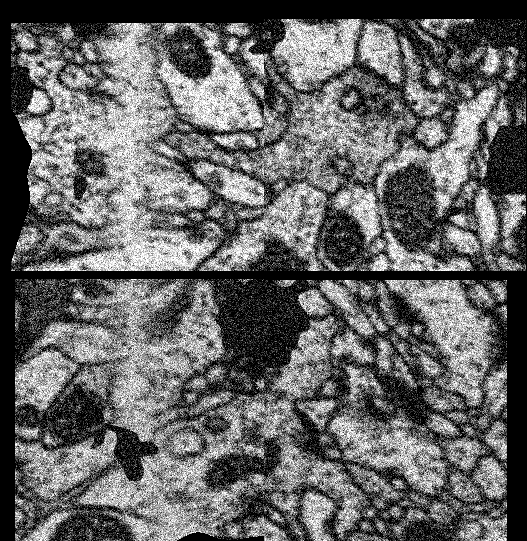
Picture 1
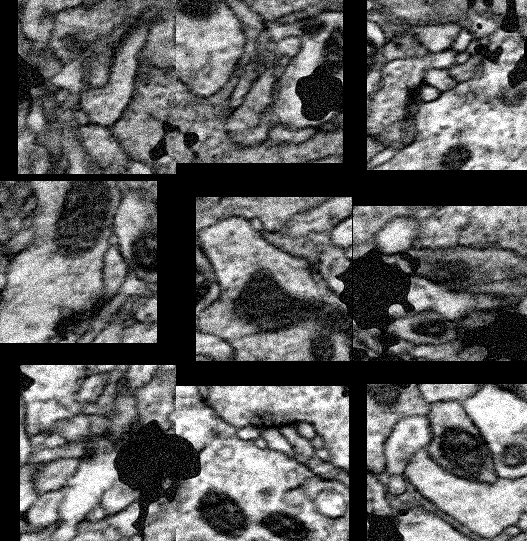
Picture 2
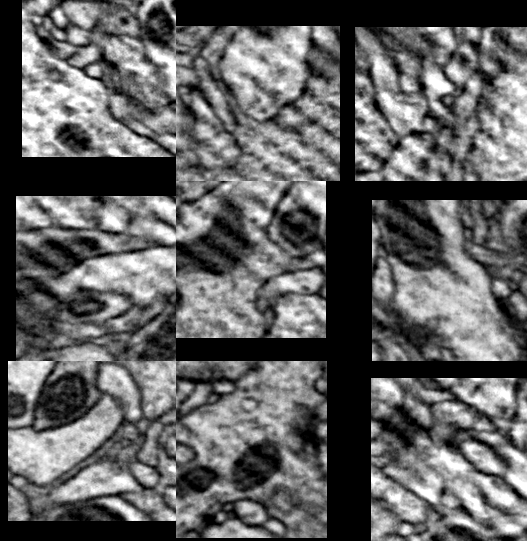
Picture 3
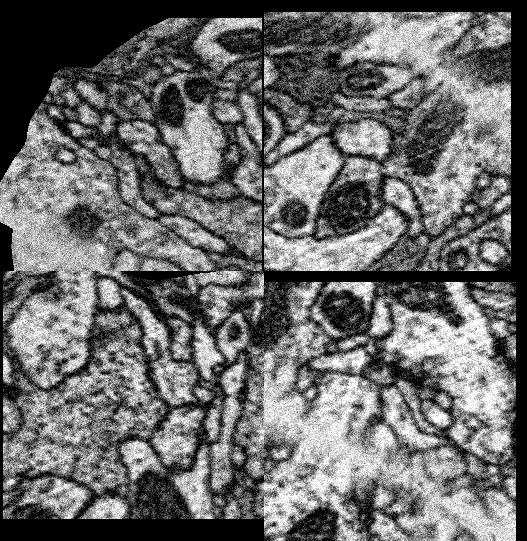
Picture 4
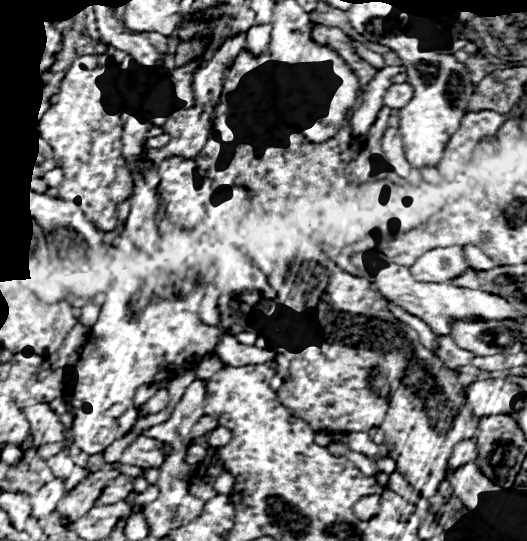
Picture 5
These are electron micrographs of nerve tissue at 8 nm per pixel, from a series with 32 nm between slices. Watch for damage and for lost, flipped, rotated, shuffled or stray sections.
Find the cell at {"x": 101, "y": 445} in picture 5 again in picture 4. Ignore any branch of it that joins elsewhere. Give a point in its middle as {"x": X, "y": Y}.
{"x": 441, "y": 339}

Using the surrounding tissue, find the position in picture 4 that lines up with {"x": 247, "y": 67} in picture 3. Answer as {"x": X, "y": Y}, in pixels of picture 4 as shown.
{"x": 33, "y": 335}

